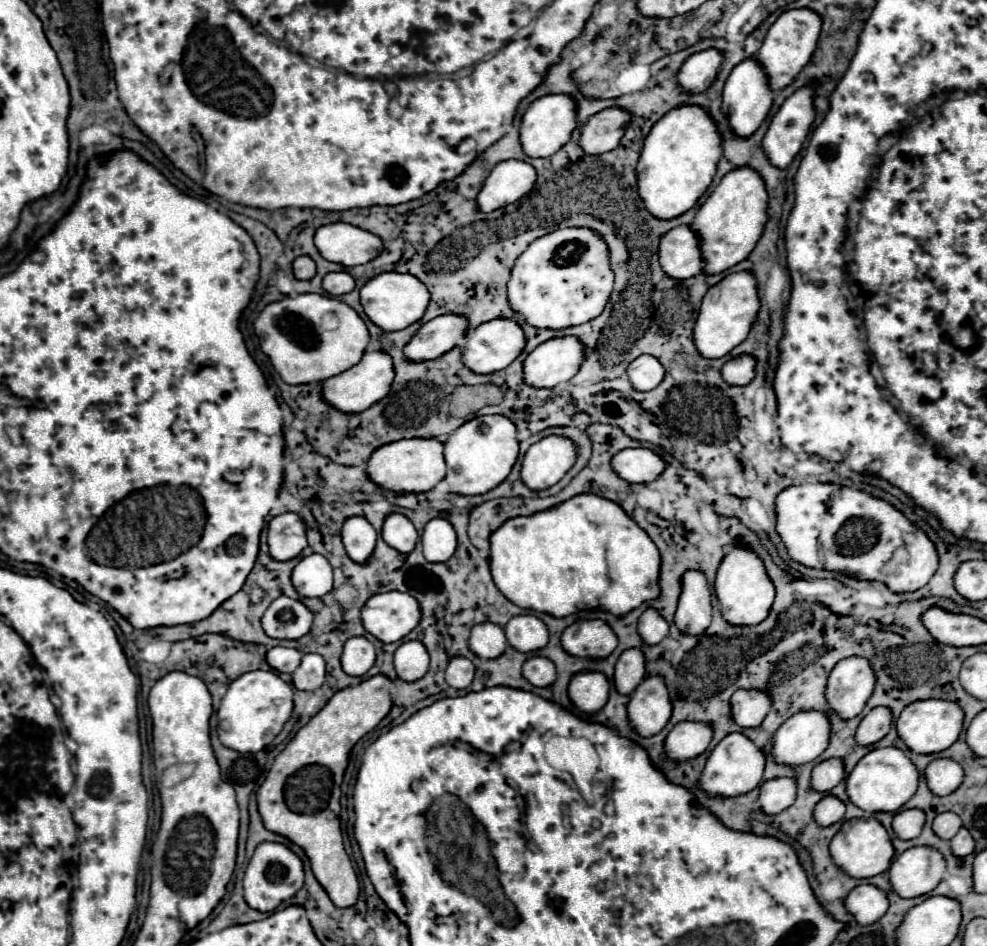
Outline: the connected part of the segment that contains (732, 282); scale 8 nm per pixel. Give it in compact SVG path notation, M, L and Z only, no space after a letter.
M738 271L738 273L730 273L722 279L722 283L716 283L714 287L710 287L710 291L704 295L700 313L698 313L698 321L694 327L694 343L696 349L710 359L716 357L724 357L726 353L730 353L734 347L738 347L752 323L756 321L760 311L760 297L758 297L758 281L752 275L752 271Z

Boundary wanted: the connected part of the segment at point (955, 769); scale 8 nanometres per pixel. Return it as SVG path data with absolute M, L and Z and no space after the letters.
M934 759L926 767L926 783L934 795L950 795L964 781L964 769L954 759Z

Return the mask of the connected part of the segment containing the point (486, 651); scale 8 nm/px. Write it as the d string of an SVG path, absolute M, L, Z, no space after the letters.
M480 623L472 627L470 649L482 659L496 659L504 653L508 641L504 629L494 623Z

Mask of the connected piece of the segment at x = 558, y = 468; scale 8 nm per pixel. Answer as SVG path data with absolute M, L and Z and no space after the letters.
M548 435L534 443L522 461L522 481L534 489L542 491L558 483L568 469L576 463L578 447L570 437Z

